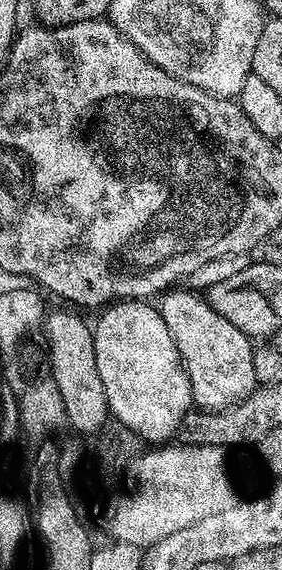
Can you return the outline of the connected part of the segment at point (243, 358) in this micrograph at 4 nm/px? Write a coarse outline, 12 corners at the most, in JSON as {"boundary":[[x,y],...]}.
{"boundary":[[201,293],[160,309],[193,405],[223,410],[256,389],[251,339]]}

